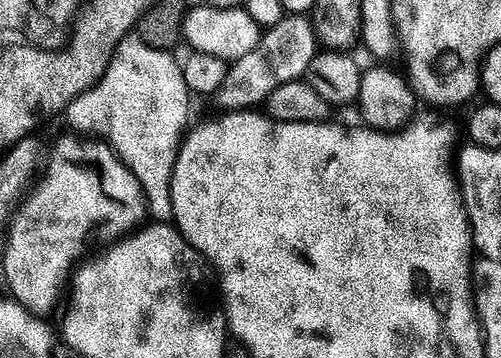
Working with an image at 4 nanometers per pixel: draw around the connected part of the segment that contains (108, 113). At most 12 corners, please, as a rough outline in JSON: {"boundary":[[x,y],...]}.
{"boundary":[[123,37],[66,106],[172,221],[190,94],[181,62]]}

